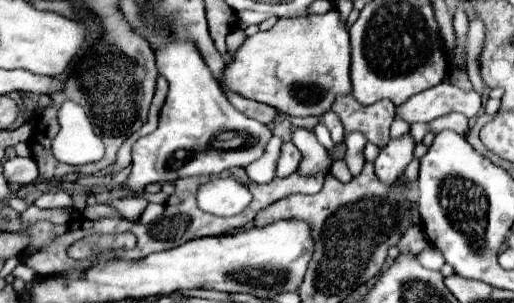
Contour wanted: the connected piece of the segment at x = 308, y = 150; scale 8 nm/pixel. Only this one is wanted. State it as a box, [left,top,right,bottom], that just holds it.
[293,129,331,177]

